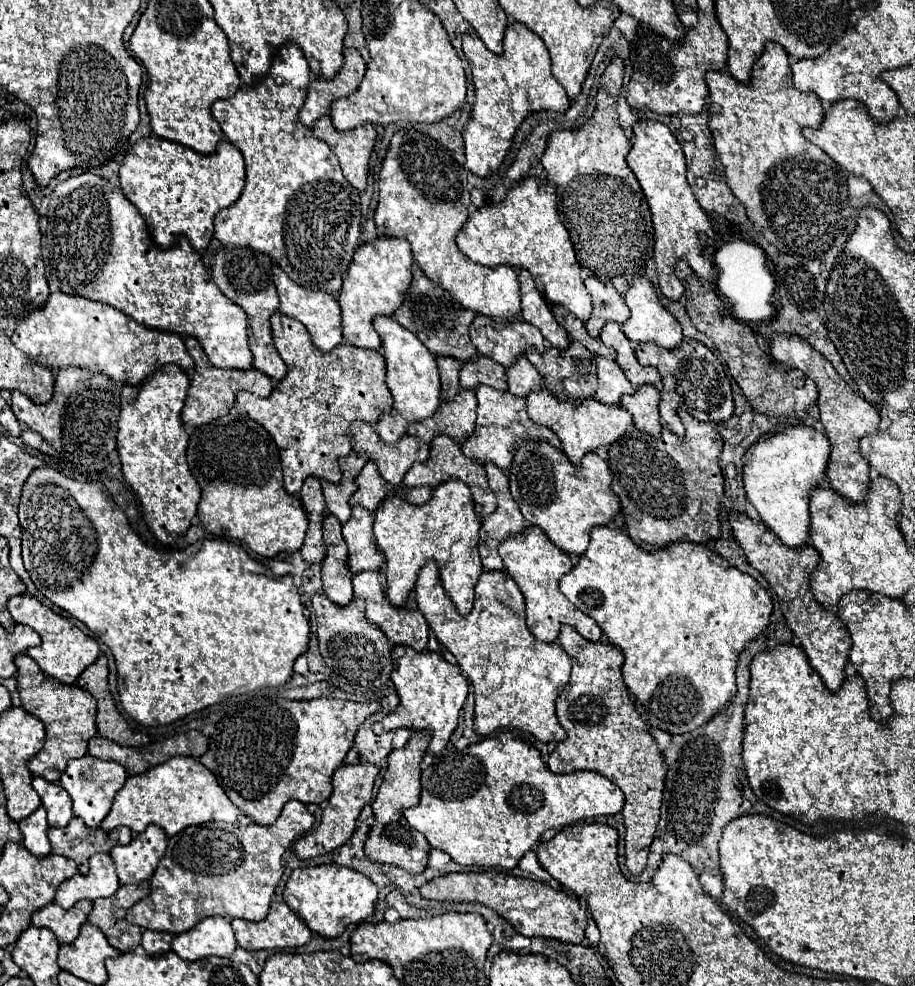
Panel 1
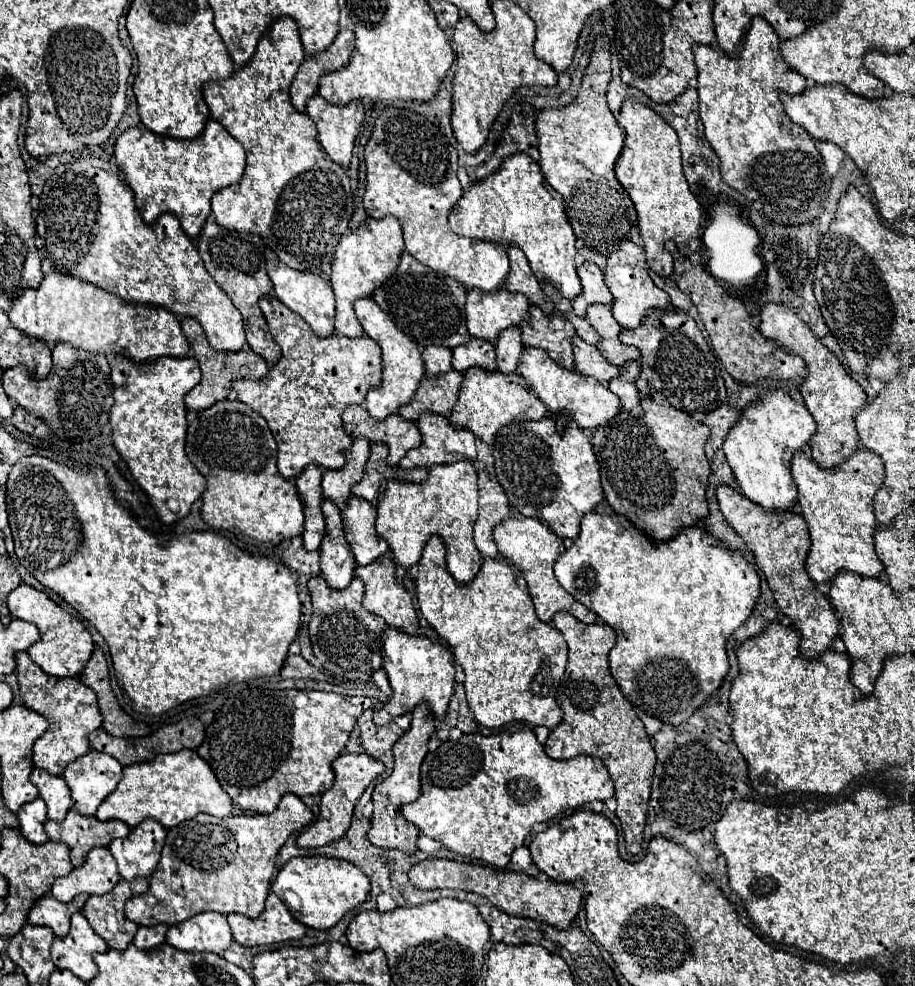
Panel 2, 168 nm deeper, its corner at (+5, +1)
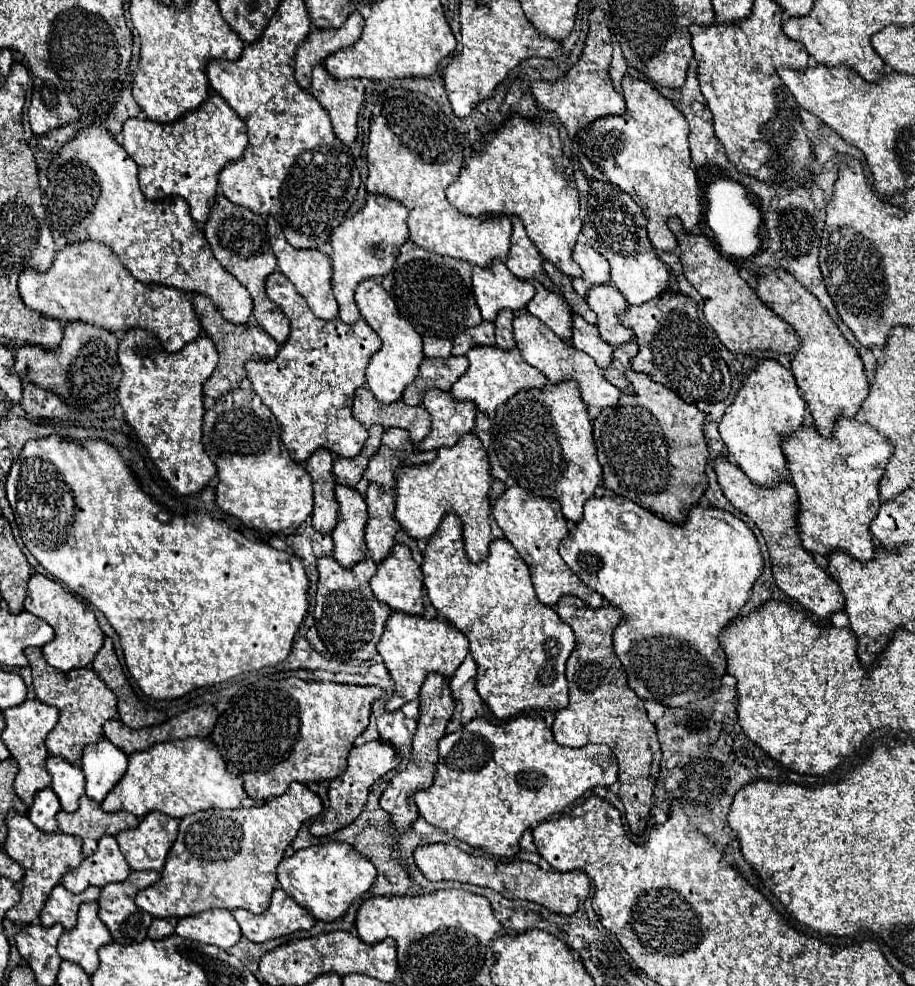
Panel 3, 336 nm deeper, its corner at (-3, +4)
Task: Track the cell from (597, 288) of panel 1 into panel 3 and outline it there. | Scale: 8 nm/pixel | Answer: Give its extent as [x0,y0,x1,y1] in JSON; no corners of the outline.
[571,241,609,297]

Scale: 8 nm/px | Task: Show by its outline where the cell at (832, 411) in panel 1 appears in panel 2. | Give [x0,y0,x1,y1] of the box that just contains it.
[759,304,867,470]

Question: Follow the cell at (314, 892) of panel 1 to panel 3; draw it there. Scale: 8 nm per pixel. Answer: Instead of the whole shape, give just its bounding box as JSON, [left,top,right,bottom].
[277,841,375,921]

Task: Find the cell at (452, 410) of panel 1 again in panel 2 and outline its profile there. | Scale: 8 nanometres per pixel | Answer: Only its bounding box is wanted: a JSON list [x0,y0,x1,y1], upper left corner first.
[399,370,463,422]

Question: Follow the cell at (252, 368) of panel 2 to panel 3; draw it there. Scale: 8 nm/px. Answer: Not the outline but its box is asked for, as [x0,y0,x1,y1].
[191,293,279,397]

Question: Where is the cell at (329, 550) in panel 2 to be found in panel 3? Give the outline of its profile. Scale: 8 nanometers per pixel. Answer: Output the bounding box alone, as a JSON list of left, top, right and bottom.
[333,483,369,567]

